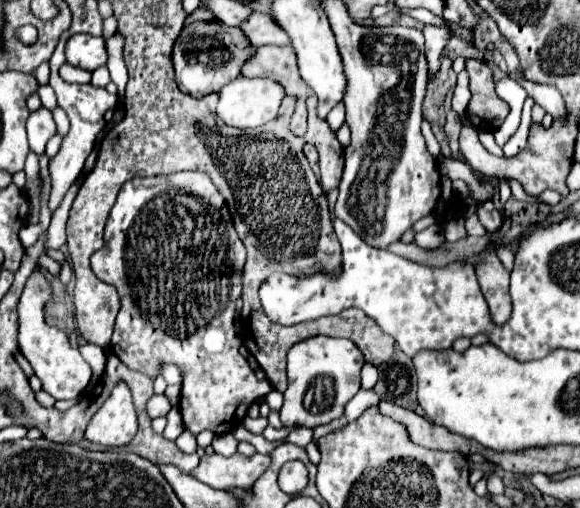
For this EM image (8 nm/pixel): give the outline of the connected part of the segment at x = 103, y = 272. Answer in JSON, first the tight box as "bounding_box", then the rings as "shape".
{"bounding_box":[91,172,273,434],"shape":[[[175,172],[175,174],[167,174],[167,176],[151,176],[151,178],[135,178],[129,180],[121,192],[119,198],[109,214],[107,226],[105,226],[105,244],[103,248],[99,248],[93,256],[91,256],[91,268],[93,272],[103,280],[109,282],[117,288],[119,296],[121,296],[121,310],[117,314],[117,322],[115,322],[115,330],[113,330],[113,340],[111,340],[111,350],[119,356],[119,360],[129,366],[131,370],[139,370],[141,374],[147,374],[149,378],[155,378],[159,374],[159,366],[165,364],[177,364],[183,372],[183,392],[181,392],[181,414],[183,414],[183,424],[191,434],[199,434],[203,430],[211,430],[215,434],[225,434],[235,430],[243,418],[247,416],[249,406],[257,400],[257,398],[265,398],[273,386],[268,380],[257,380],[253,370],[249,368],[247,360],[239,354],[239,346],[241,340],[235,332],[235,302],[241,296],[241,278],[243,278],[243,264],[245,264],[245,246],[239,240],[239,236],[235,234],[235,226],[229,214],[229,208],[225,204],[225,198],[219,194],[217,186],[211,182],[211,178],[207,174],[201,172]]]}

